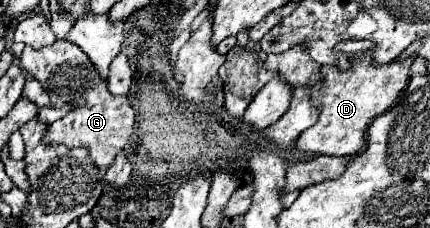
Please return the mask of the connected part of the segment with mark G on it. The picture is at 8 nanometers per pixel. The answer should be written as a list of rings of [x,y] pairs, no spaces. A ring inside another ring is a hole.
[[[55,41],[53,45],[39,51],[25,47],[19,61],[21,61],[21,67],[31,77],[35,77],[41,83],[49,83],[47,91],[55,107],[61,107],[63,103],[75,105],[75,109],[67,117],[49,125],[49,131],[43,137],[43,143],[87,147],[95,165],[105,171],[113,163],[115,153],[119,153],[125,147],[135,125],[135,113],[127,97],[111,95],[107,91],[107,85],[97,77],[95,67],[91,65],[89,57],[71,41]]]

